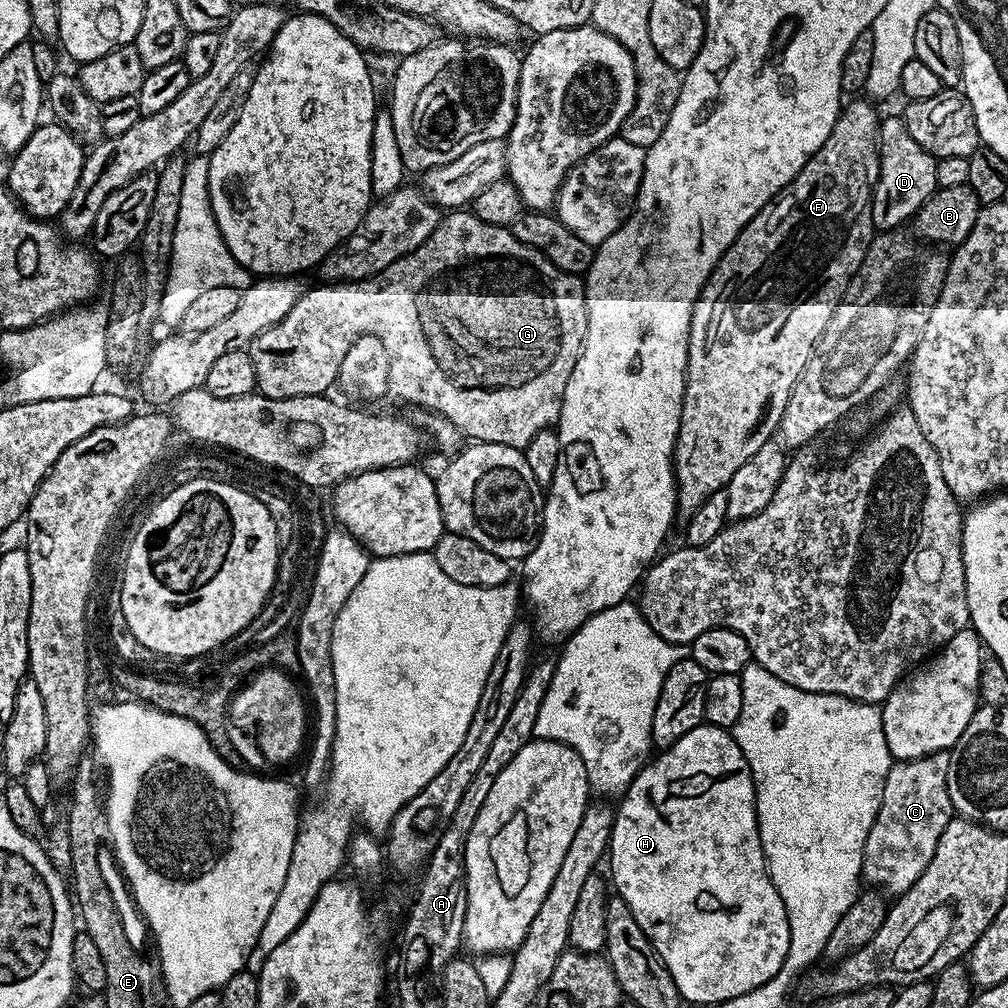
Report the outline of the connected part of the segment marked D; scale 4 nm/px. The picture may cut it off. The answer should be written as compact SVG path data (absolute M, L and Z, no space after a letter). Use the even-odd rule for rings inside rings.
M899 115L884 116L878 133L880 169L872 190L872 227L880 232L891 232L901 227L903 220L911 221L916 211L936 191L936 162L932 156L906 130Z

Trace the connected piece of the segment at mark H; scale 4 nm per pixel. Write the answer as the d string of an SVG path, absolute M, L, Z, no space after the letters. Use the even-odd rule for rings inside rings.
M705 722L694 730L682 734L682 738L667 745L661 752L664 753L657 760L656 757L649 759L640 769L634 782L619 801L620 808L615 809L616 821L612 827L610 841L610 860L612 856L610 880L614 885L615 895L620 896L626 902L626 906L630 906L630 914L634 914L638 926L642 926L646 938L650 938L666 970L670 970L670 978L674 978L681 997L693 1006L699 1004L717 1006L724 1000L736 998L774 978L790 950L790 922L786 906L768 873L768 863L760 841L760 823L756 820L756 787L752 781L752 771L746 762L746 754L742 754L731 731Z

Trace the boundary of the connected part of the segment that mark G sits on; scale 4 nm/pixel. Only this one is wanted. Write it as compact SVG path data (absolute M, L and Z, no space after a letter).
M452 210L441 219L440 225L428 235L422 246L415 248L410 254L398 258L390 266L386 266L376 276L367 276L364 280L351 282L320 282L317 288L301 291L298 302L294 302L294 310L282 318L274 326L262 330L253 338L247 352L254 362L256 387L259 395L270 398L298 398L299 396L323 396L328 387L337 383L337 376L346 352L362 335L376 335L386 346L389 355L390 374L388 391L394 397L405 400L408 404L417 404L429 413L444 416L459 428L465 437L482 444L501 444L523 450L534 438L534 434L545 431L560 419L562 402L566 394L566 382L570 382L570 374L574 374L574 362L578 362L580 351L584 348L586 338L586 298L584 297L584 280L569 272L558 270L538 250L518 242L508 228L499 228L490 222L482 222L471 211Z

